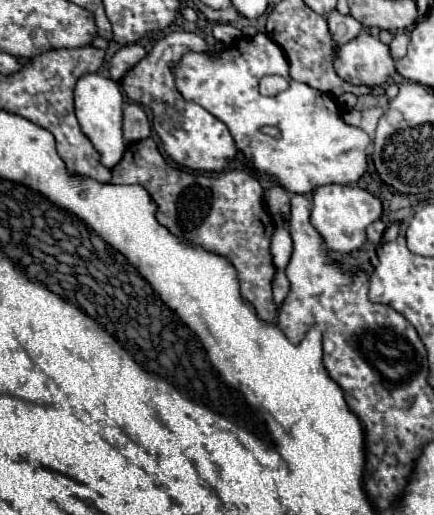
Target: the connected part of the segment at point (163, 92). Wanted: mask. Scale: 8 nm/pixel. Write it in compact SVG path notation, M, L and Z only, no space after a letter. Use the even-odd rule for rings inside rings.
M187 31L171 33L171 35L163 37L161 41L157 41L155 47L151 49L151 53L145 59L141 59L131 71L125 73L125 77L121 79L121 85L131 101L135 101L143 107L151 107L153 127L155 127L157 135L161 137L167 155L173 161L177 161L179 165L189 167L193 171L219 173L219 159L231 161L235 157L237 147L235 147L235 141L223 121L219 121L215 115L211 115L201 105L187 101L177 91L173 69L181 61L181 57L189 51L193 51L193 53L199 51L199 53L211 55L211 45L195 33L187 33Z

